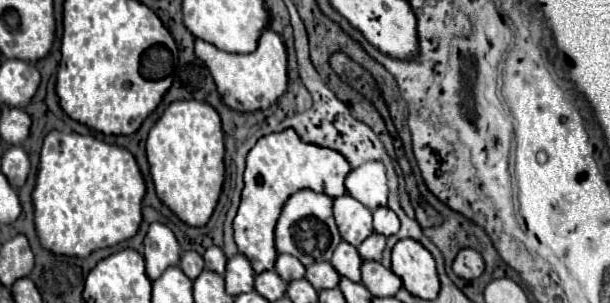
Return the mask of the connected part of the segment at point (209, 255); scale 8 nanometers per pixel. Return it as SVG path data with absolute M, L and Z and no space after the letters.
M209 247L205 253L203 253L203 259L205 259L205 269L211 269L211 271L217 271L219 275L225 273L225 263L227 263L227 257L223 255L223 251L219 247Z

